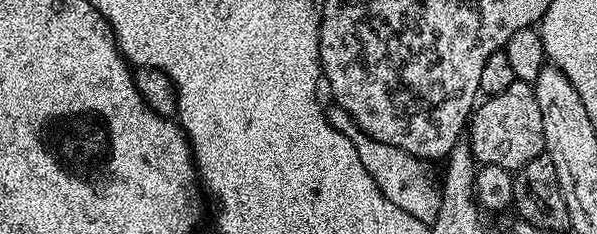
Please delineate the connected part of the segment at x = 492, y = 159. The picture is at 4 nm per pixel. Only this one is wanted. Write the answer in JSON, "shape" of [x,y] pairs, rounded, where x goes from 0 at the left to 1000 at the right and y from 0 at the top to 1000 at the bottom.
{"shape":[[[859,350],[856,376],[836,393],[836,410],[812,419],[782,526],[782,611],[806,709],[834,709],[864,735],[876,701],[915,654],[913,598],[916,573],[910,556],[908,483],[893,368],[884,350]]]}

